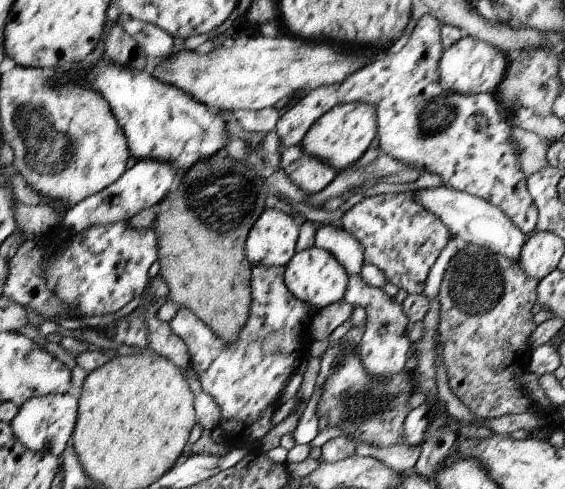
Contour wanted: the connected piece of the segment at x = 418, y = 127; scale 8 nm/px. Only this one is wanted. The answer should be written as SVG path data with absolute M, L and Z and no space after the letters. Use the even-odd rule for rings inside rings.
M422 16L416 22L408 42L398 53L388 53L385 50L377 57L372 57L370 63L358 68L345 81L323 85L303 94L302 99L279 118L275 130L282 145L298 146L311 125L335 105L362 102L376 106L377 135L382 152L404 162L406 166L440 175L449 188L489 201L499 207L524 235L529 236L537 229L539 213L527 188L527 177L519 162L519 149L511 142L510 115L504 111L493 93L462 95L441 85L439 65L444 53L444 46L441 44L442 26L436 17Z

